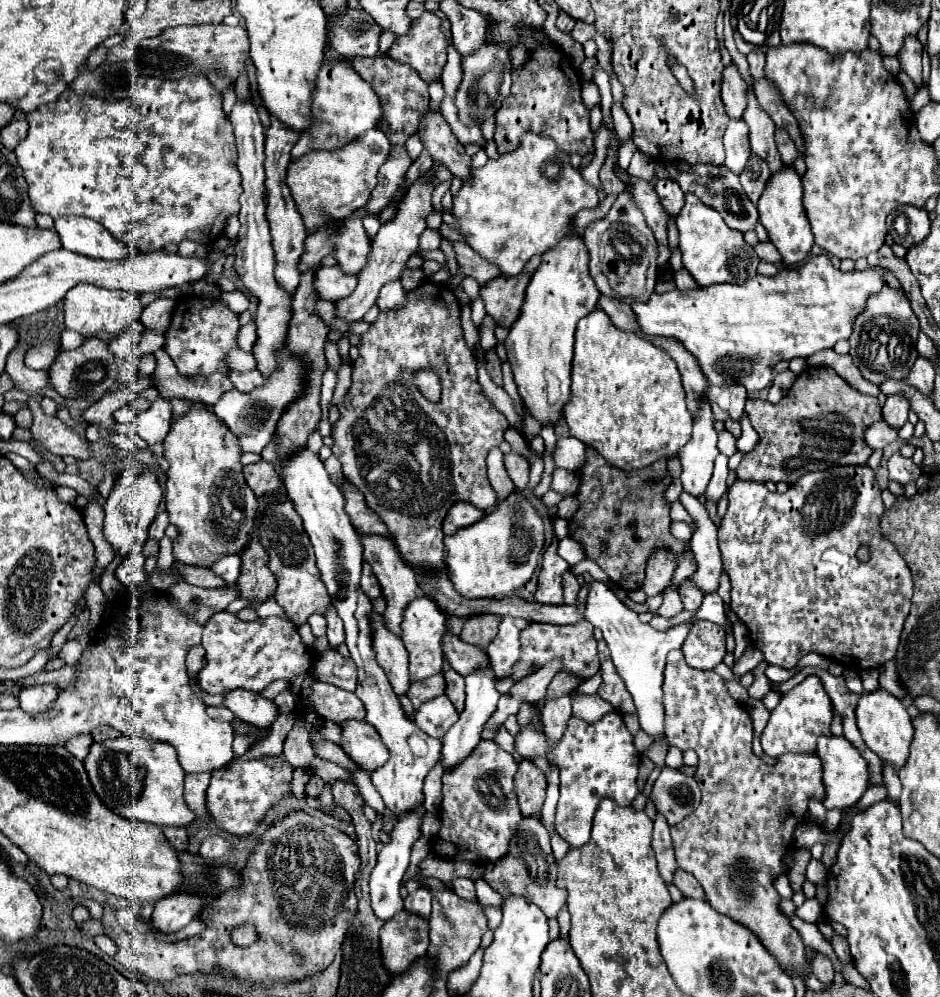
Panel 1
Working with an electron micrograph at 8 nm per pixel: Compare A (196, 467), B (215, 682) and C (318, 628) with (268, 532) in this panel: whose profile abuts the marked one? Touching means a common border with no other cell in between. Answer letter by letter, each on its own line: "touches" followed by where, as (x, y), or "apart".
A: touches (252, 524)
B: touches (292, 621)
C: touches (314, 613)

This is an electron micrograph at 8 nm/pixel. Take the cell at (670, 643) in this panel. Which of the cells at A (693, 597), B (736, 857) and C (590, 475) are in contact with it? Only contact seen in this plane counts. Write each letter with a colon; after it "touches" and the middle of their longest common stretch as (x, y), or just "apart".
A: touches (701, 604)
B: touches (662, 689)
C: touches (601, 568)

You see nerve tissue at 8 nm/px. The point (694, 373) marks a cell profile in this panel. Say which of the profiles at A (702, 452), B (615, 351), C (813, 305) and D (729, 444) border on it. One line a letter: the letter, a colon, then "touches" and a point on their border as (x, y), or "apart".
A: touches (696, 400)
B: touches (677, 368)
C: touches (686, 348)
D: apart

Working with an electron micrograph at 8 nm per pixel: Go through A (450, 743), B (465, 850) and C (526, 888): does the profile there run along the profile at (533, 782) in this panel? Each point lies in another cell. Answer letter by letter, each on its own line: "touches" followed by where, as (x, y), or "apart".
A: apart
B: touches (515, 791)
C: touches (531, 815)

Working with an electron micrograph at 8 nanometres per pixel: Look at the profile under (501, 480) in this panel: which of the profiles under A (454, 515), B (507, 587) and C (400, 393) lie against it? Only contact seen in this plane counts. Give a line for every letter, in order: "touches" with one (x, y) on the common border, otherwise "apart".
A: apart
B: touches (507, 494)
C: touches (487, 474)

